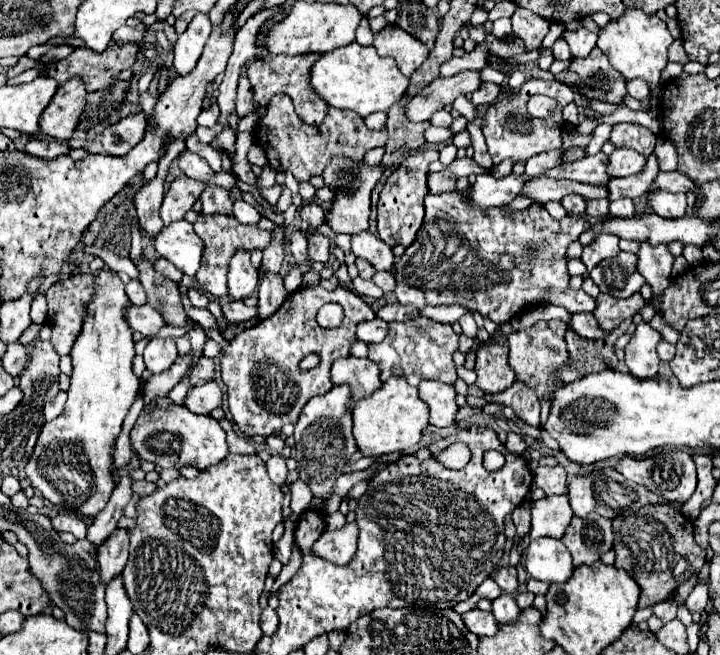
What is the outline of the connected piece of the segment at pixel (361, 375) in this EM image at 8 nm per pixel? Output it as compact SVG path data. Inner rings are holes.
M354 356L340 358L332 364L332 384L350 386L352 398L348 402L348 410L352 410L354 404L358 404L358 400L372 396L372 392L382 388L378 366L368 358L354 358Z

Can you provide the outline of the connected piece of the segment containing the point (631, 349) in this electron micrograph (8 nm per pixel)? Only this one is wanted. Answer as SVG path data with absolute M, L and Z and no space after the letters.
M640 322L636 326L636 332L632 334L628 346L626 346L626 366L630 374L638 378L654 378L658 374L658 354L656 346L662 342L662 334L654 330L650 324Z

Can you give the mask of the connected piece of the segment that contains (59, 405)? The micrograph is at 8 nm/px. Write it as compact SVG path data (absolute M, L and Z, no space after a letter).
M58 392L58 396L52 402L44 404L44 418L52 420L52 418L60 416L60 412L64 410L64 404L66 404L66 392Z

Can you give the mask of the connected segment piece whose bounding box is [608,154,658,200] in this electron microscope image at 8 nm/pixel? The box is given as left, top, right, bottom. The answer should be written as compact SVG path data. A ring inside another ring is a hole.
M652 154L646 162L646 168L640 174L632 174L626 178L612 178L612 182L608 184L608 200L618 200L618 198L640 198L648 186L652 184L652 180L658 174L658 160Z

